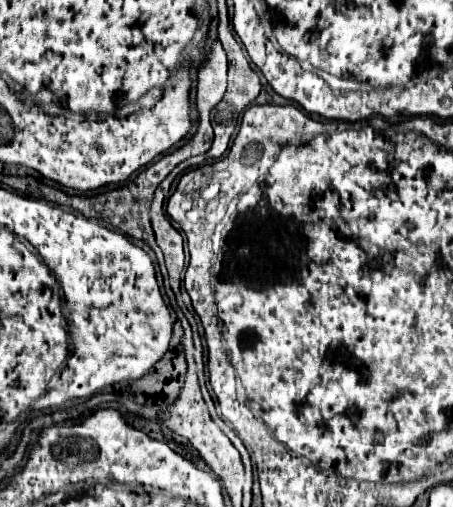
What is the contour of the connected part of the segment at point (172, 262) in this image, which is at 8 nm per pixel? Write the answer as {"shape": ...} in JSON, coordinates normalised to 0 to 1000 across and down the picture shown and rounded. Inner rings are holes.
{"shape":[[[340,391],[333,402],[336,452],[366,519],[375,562],[397,562],[397,538],[406,531],[406,495],[402,495],[402,464],[380,448],[364,420],[360,394]]]}

